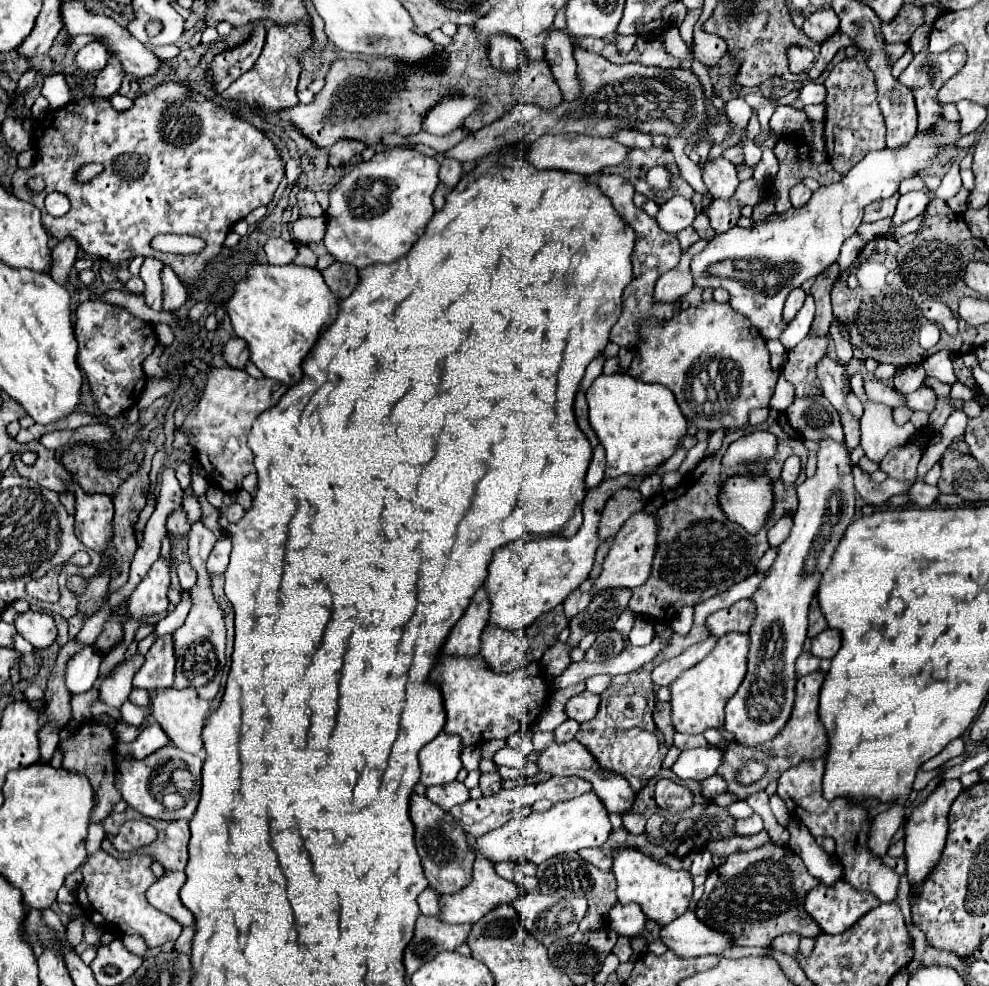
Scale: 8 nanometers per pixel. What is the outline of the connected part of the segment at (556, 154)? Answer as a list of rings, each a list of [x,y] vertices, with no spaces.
[[[546,134],[544,138],[538,138],[534,144],[530,144],[530,150],[526,154],[528,162],[536,168],[558,168],[568,170],[576,174],[596,174],[606,166],[618,166],[626,160],[628,150],[614,138],[592,138],[584,134]]]

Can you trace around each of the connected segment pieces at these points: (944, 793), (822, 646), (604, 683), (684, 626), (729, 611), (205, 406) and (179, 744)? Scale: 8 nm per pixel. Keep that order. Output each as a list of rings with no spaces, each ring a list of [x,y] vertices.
[[[944,780],[936,786],[936,790],[918,806],[914,808],[914,812],[910,814],[908,822],[906,822],[906,866],[910,870],[906,870],[910,888],[914,892],[918,892],[922,888],[922,884],[926,882],[926,878],[932,874],[932,870],[936,868],[942,850],[946,846],[946,834],[948,834],[948,812],[952,802],[958,798],[958,794],[962,792],[962,784],[960,780]]]
[[[826,628],[824,632],[820,632],[820,634],[812,640],[810,652],[816,654],[816,656],[820,656],[820,658],[832,658],[832,656],[840,650],[840,646],[842,646],[840,640],[842,640],[840,630],[836,630],[836,628]]]
[[[596,674],[596,676],[590,676],[588,682],[586,682],[586,690],[594,692],[594,694],[602,694],[612,682],[612,676],[610,674]]]
[[[682,608],[680,612],[678,612],[678,616],[674,618],[674,622],[672,622],[672,628],[674,628],[674,632],[676,634],[680,634],[680,636],[686,636],[688,632],[690,632],[690,628],[692,628],[692,608]]]
[[[752,598],[738,600],[730,608],[718,610],[708,616],[706,626],[714,636],[724,636],[728,632],[748,632],[756,618],[756,604]]]
[[[232,366],[210,368],[204,394],[194,410],[186,416],[182,428],[190,428],[194,432],[196,458],[212,486],[218,486],[228,494],[238,492],[242,480],[254,472],[254,454],[248,448],[252,422],[264,410],[274,406],[286,394],[286,390],[288,386],[280,382],[272,382],[270,378],[256,380],[244,370],[236,370]]]
[[[166,688],[166,690],[158,690],[158,694],[152,698],[154,710],[152,716],[156,718],[156,722],[162,726],[162,730],[168,734],[168,738],[172,740],[172,744],[184,752],[190,754],[200,754],[202,750],[202,740],[200,740],[200,732],[204,726],[204,720],[210,712],[210,702],[202,700],[196,690],[178,690],[178,688]]]

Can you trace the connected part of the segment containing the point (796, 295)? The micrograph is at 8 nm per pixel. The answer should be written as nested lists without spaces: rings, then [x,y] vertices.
[[[800,286],[800,288],[794,288],[794,290],[788,294],[786,306],[784,306],[784,320],[786,320],[786,322],[792,322],[792,320],[794,320],[794,316],[796,316],[798,310],[802,308],[804,296],[806,296],[806,292],[804,292],[802,286]]]

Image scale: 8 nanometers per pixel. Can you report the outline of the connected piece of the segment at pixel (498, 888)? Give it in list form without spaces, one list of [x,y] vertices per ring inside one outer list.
[[[480,854],[476,858],[476,862],[474,862],[472,882],[464,890],[460,890],[460,892],[456,892],[452,896],[442,896],[440,898],[440,920],[448,922],[448,924],[474,924],[484,914],[488,914],[490,910],[494,910],[496,906],[512,904],[520,896],[522,896],[522,892],[518,890],[518,886],[512,884],[512,882],[508,882],[508,880],[504,880],[504,878],[500,878],[496,874],[496,870],[494,870],[494,864]]]

